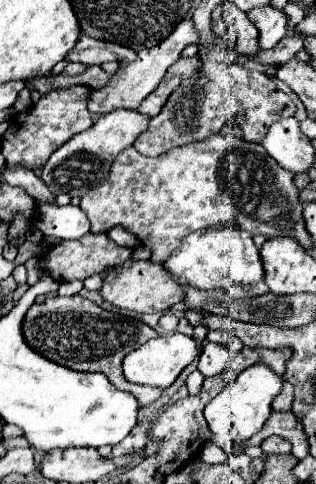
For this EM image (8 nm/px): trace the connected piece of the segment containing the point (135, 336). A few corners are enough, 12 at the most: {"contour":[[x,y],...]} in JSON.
{"contour":[[55,296],[23,318],[25,342],[55,364],[105,374],[141,406],[161,388],[129,384],[131,350],[157,338],[141,320]]}

